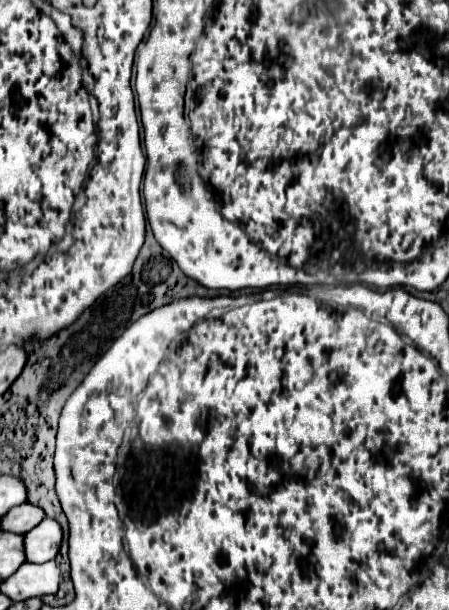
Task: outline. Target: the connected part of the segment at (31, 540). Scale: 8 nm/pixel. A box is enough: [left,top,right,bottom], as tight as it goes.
[24,518,62,562]

